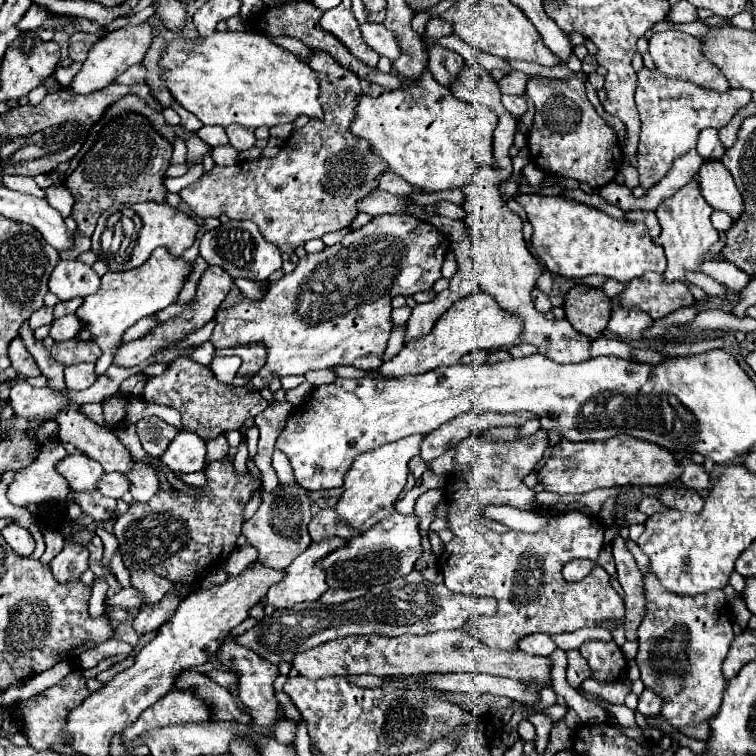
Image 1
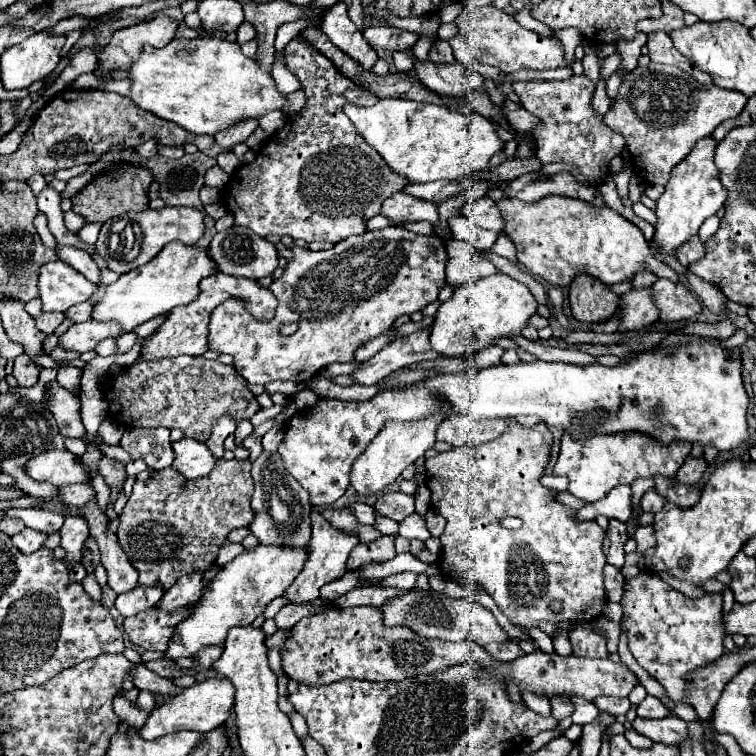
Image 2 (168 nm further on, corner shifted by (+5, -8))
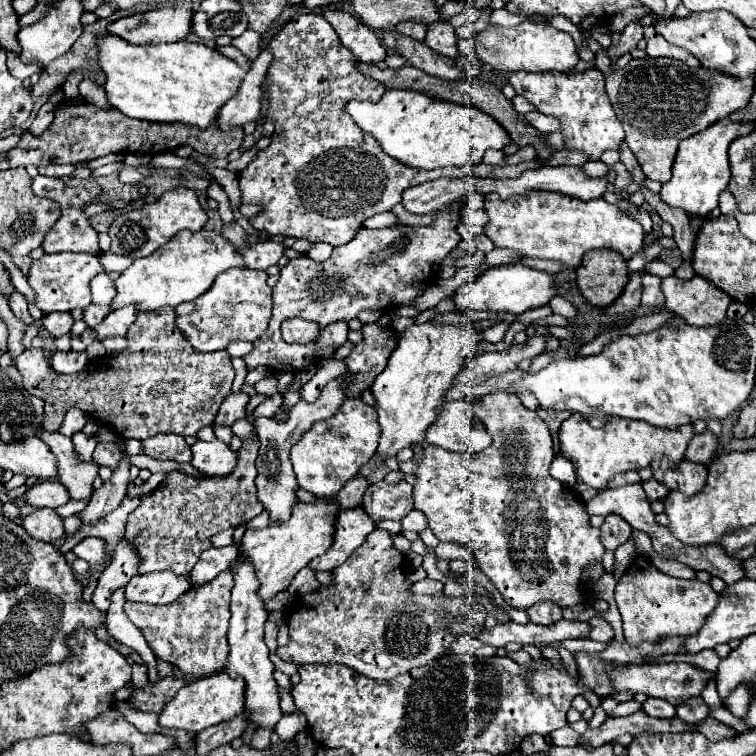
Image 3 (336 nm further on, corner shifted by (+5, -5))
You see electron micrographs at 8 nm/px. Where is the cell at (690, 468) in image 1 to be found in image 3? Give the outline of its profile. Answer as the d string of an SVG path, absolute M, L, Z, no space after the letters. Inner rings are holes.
M705 429L703 433L697 433L697 435L689 441L687 451L685 451L685 459L707 465L707 463L713 459L713 455L715 455L715 451L717 451L717 445L719 445L717 435L713 435L709 429Z

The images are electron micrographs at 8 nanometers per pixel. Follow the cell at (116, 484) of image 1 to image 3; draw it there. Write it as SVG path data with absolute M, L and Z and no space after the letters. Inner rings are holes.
M39 481L25 493L25 503L31 507L59 507L69 501L67 487L59 481Z

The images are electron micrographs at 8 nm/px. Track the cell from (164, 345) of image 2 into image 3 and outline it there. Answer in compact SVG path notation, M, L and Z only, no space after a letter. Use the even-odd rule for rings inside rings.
M229 269L221 273L211 289L195 301L177 307L177 327L197 351L227 349L233 341L255 341L267 329L271 319L271 287L265 283L265 271Z

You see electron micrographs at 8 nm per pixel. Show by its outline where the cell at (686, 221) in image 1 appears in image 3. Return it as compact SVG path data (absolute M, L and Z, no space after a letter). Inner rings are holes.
M729 117L723 121L717 121L715 125L709 125L705 131L699 131L697 135L691 135L687 141L679 143L679 153L675 155L673 163L673 177L663 183L661 197L669 207L679 207L687 213L697 213L701 217L707 217L709 211L717 207L719 193L727 189L731 171L729 171L729 159L727 149L733 139L743 137L755 129L753 121L747 123L735 123Z

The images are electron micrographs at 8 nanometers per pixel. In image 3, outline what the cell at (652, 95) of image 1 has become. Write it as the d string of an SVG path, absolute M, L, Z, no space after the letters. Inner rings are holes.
M631 59L625 67L607 73L607 95L625 129L625 141L635 153L647 179L665 183L671 177L679 141L707 129L715 121L743 109L751 99L755 77L727 77L713 69L691 69L683 61Z

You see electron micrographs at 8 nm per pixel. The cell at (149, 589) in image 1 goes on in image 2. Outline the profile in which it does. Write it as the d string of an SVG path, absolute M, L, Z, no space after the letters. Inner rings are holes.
M89 502L81 508L81 514L87 518L91 526L91 536L97 540L99 550L101 550L101 564L107 568L109 574L109 586L117 592L129 592L139 584L139 572L129 564L125 552L121 550L115 532L109 532L109 520L105 514L97 510L95 502Z

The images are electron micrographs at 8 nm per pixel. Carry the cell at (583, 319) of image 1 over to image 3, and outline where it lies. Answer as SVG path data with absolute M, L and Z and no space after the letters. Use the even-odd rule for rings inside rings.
M599 249L583 255L583 263L577 269L577 285L583 293L583 297L593 305L611 305L625 289L629 281L627 261L619 257L617 253L611 253L611 249Z

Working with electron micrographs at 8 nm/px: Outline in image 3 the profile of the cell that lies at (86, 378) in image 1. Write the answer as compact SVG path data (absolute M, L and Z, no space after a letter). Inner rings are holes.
M55 351L55 357L51 359L51 365L57 373L65 373L65 375L71 375L71 373L79 373L87 367L89 359L87 359L87 353L81 351Z

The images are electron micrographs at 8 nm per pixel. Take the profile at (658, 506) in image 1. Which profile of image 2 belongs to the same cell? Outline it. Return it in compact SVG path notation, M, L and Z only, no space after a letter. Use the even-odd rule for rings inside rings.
M649 490L649 492L645 492L643 494L643 498L641 498L641 510L643 512L659 512L661 508L663 508L663 504L665 504L665 498L661 498L655 490Z

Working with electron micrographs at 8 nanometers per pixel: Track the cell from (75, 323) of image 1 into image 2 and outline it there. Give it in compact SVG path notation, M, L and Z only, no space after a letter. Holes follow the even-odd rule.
M87 320L81 324L73 324L63 336L59 336L59 346L65 350L75 350L79 354L95 350L95 346L103 338L117 338L121 336L121 328L115 322L95 322Z

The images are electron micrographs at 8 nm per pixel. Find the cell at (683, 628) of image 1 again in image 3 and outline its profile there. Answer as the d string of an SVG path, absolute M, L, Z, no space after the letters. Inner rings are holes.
M635 557L615 587L615 601L623 617L623 631L631 645L659 641L663 637L695 635L707 615L715 609L719 595L699 579L677 579L661 573L647 557Z

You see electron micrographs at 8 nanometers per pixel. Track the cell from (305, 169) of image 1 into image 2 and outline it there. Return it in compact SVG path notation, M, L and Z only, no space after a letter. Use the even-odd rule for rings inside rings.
M293 38L285 46L285 60L289 70L299 78L301 88L307 94L307 104L269 138L269 142L257 152L257 158L251 164L243 164L237 172L233 172L229 184L223 188L221 200L227 212L235 218L235 224L247 226L263 238L277 234L305 242L337 244L353 234L363 234L365 220L377 216L381 208L379 204L407 186L407 180L391 172L385 160L363 140L361 134L355 132L353 124L343 112L345 104L373 106L378 101L375 95L345 78L331 60L327 60L301 38Z

